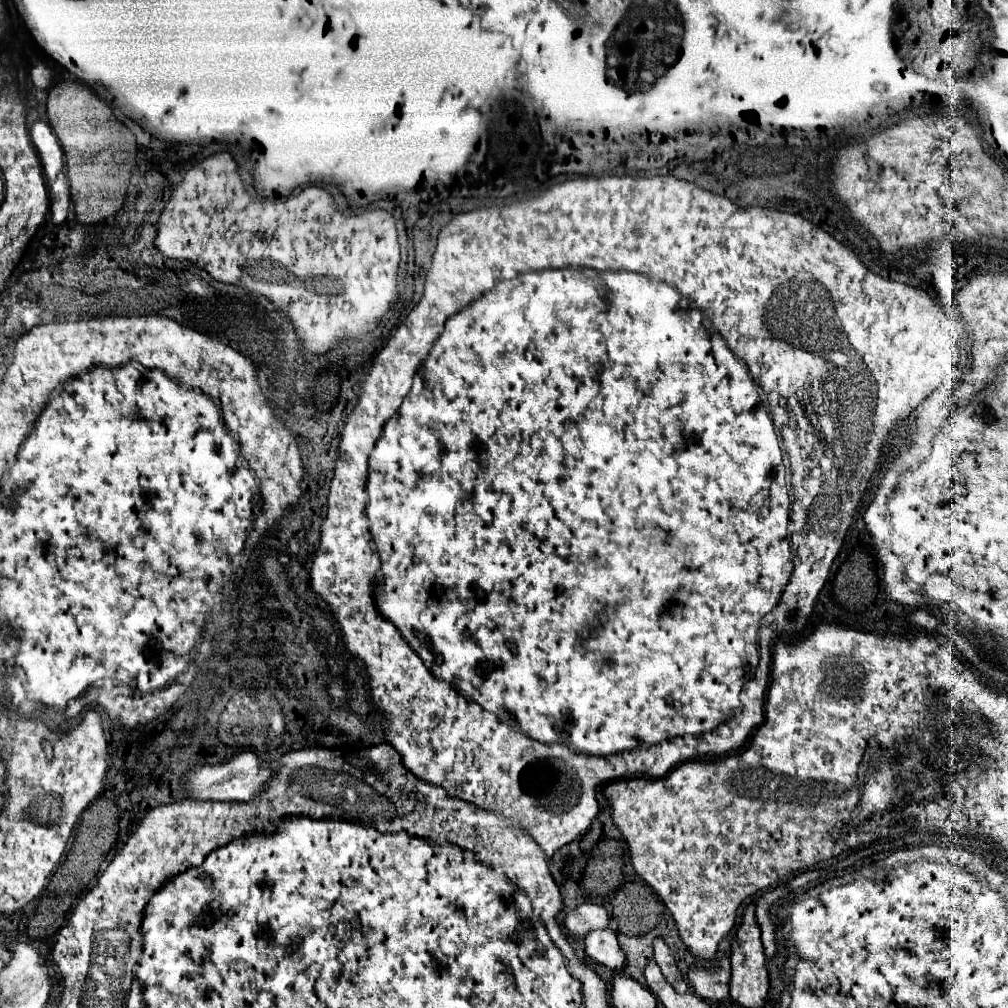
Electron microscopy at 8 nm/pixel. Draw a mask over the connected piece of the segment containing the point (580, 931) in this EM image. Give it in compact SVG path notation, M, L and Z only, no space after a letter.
M584 902L576 910L568 912L564 918L564 926L568 930L570 938L584 940L590 930L604 930L610 926L610 916L604 906Z

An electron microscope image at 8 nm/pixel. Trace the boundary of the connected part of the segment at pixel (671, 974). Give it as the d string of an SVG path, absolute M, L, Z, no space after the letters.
M656 938L654 940L654 960L656 964L660 966L662 974L666 976L666 980L672 984L672 988L678 992L678 994L686 994L688 992L688 984L684 982L678 966L676 966L676 960L670 952L670 948L664 944L662 938Z

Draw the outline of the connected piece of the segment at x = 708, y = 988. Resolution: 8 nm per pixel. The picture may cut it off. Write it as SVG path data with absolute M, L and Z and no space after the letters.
M722 958L722 962L702 968L696 966L688 972L688 980L694 988L694 994L706 1000L726 1000L728 984L730 984L730 960Z

